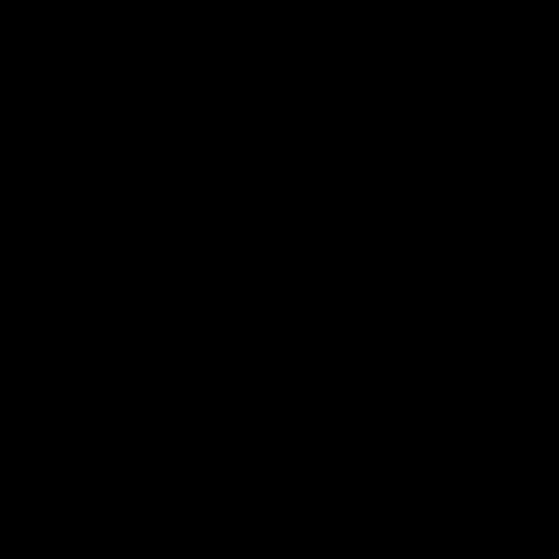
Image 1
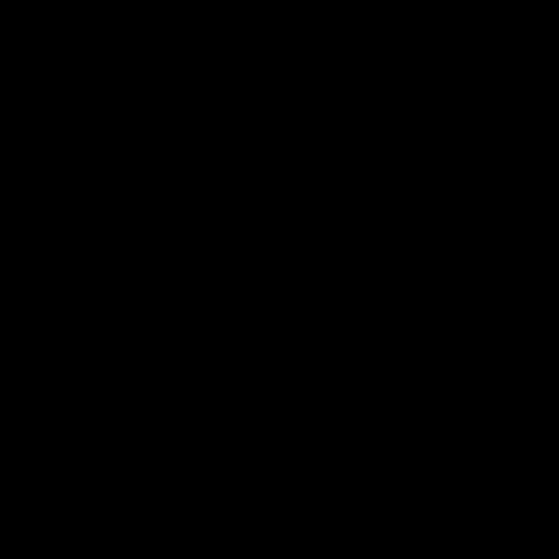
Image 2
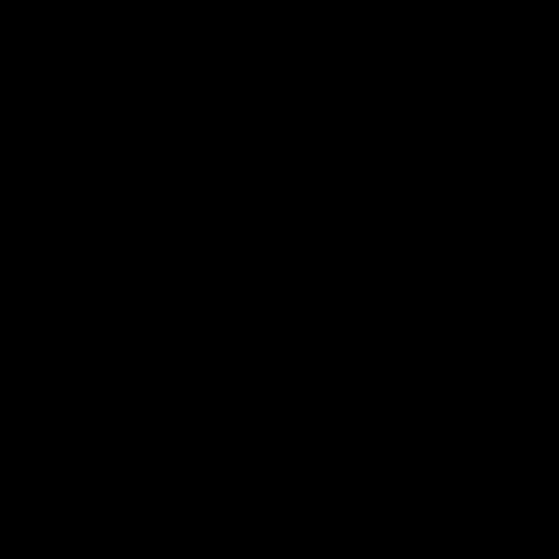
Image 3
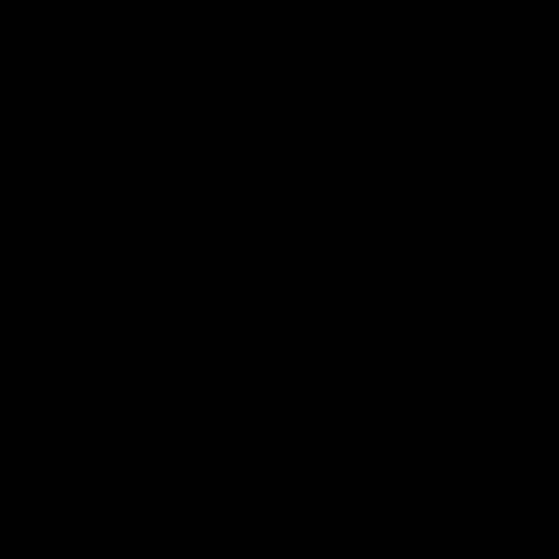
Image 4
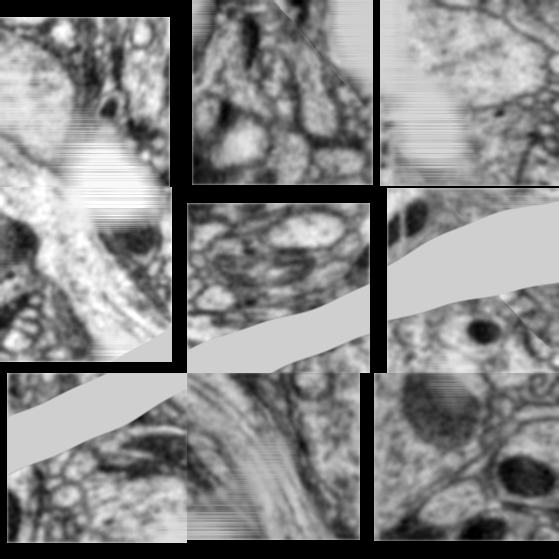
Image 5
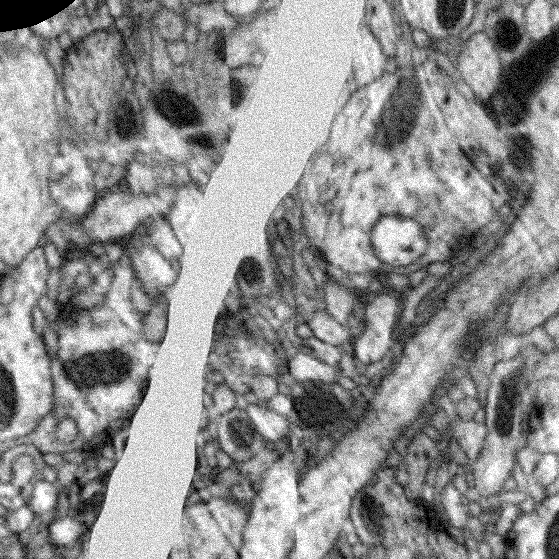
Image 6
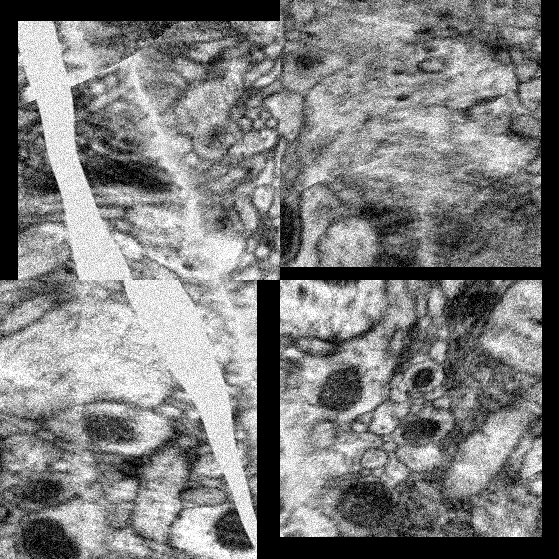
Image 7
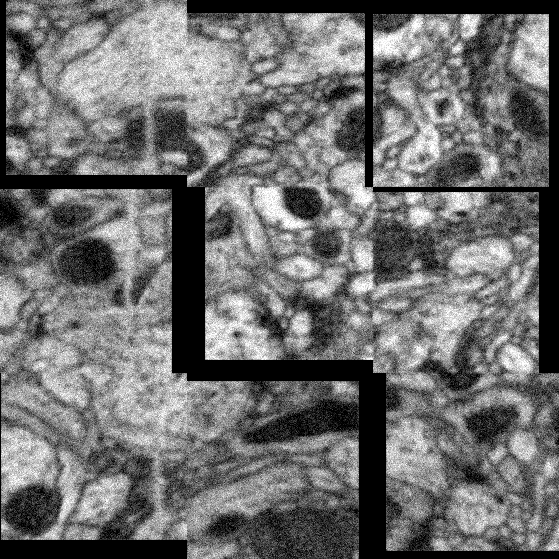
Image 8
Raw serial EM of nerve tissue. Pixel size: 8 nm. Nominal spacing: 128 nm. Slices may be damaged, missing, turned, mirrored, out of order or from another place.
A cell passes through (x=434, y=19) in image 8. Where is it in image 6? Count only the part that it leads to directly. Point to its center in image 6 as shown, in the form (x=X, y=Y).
(x=100, y=380)

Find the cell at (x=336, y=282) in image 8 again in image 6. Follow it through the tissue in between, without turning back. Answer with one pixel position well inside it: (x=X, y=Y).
(x=339, y=300)

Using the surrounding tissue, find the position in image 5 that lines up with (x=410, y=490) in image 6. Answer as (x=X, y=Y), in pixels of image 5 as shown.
(x=26, y=294)

